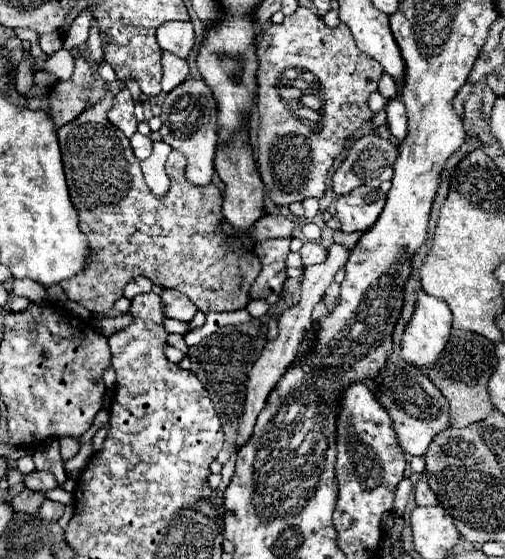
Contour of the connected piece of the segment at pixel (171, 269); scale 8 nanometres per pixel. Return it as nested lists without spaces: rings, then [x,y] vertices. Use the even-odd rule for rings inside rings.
[[[103,89],[101,99],[93,107],[85,109],[75,121],[57,129],[69,195],[79,213],[79,227],[89,235],[89,243],[95,253],[79,277],[61,283],[63,291],[71,301],[81,303],[91,313],[107,315],[115,301],[123,295],[123,287],[131,279],[145,275],[155,285],[185,293],[203,313],[243,309],[249,301],[249,287],[261,273],[261,261],[253,253],[235,253],[225,245],[225,235],[215,231],[223,217],[221,191],[213,183],[203,187],[187,183],[183,173],[185,157],[181,152],[172,150],[166,161],[166,172],[171,179],[170,190],[165,197],[155,197],[143,179],[139,159],[135,157],[129,139],[107,119],[113,99],[113,91]]]

